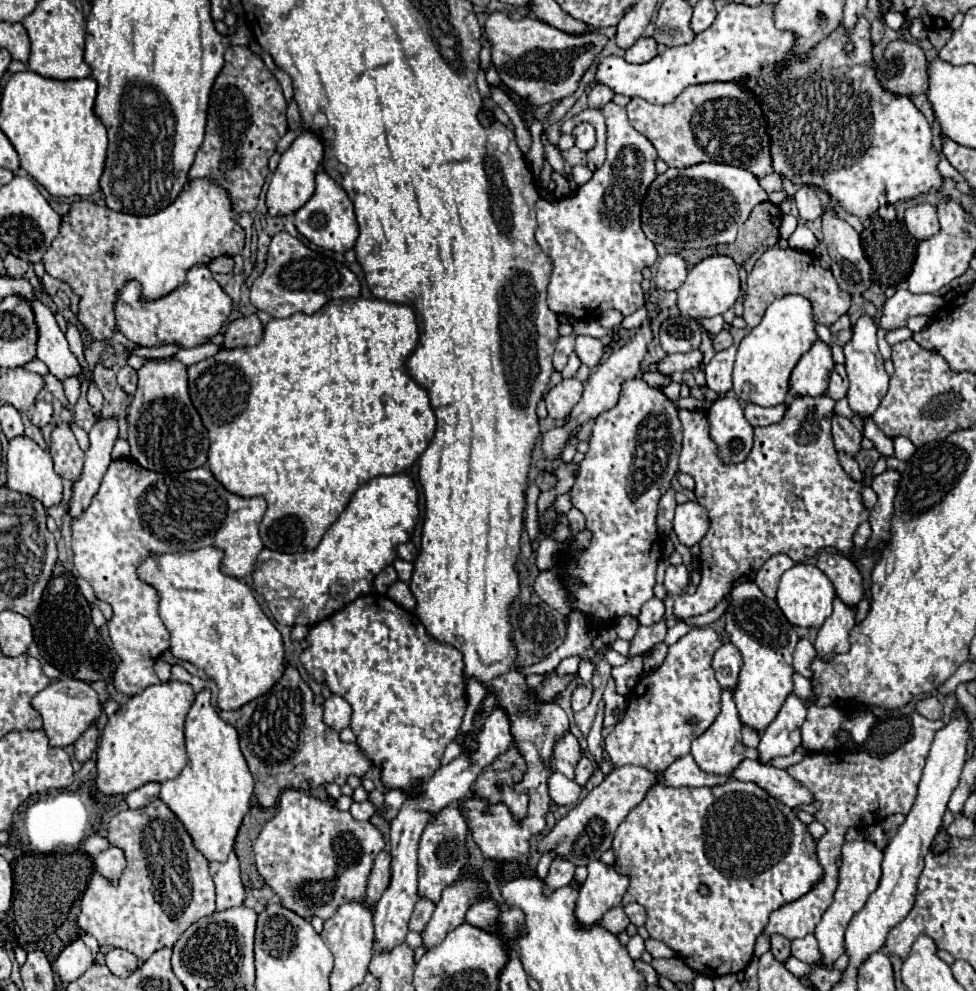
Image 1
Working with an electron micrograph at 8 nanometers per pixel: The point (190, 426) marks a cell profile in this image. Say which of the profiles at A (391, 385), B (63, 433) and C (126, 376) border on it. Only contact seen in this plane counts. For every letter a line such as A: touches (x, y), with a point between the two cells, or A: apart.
A: touches (198, 415)
B: apart
C: touches (137, 384)

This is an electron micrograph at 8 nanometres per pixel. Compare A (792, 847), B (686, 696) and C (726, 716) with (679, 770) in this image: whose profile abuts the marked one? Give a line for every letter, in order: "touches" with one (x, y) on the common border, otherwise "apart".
A: touches (696, 786)
B: touches (675, 760)
C: touches (704, 770)

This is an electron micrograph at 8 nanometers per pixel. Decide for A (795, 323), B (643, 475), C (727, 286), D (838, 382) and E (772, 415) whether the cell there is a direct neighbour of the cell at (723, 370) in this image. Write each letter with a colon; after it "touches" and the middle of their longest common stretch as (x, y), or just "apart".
A: touches (731, 370)
B: apart
C: apart
D: apart
E: apart

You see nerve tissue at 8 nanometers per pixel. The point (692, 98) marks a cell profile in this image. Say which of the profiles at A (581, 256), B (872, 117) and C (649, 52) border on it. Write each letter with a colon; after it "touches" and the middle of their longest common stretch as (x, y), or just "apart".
A: touches (640, 132)
B: touches (722, 81)
C: apart

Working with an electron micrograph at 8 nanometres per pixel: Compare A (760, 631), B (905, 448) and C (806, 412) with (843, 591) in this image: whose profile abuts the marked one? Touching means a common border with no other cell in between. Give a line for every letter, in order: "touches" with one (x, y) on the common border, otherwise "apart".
A: apart
B: apart
C: touches (833, 549)

